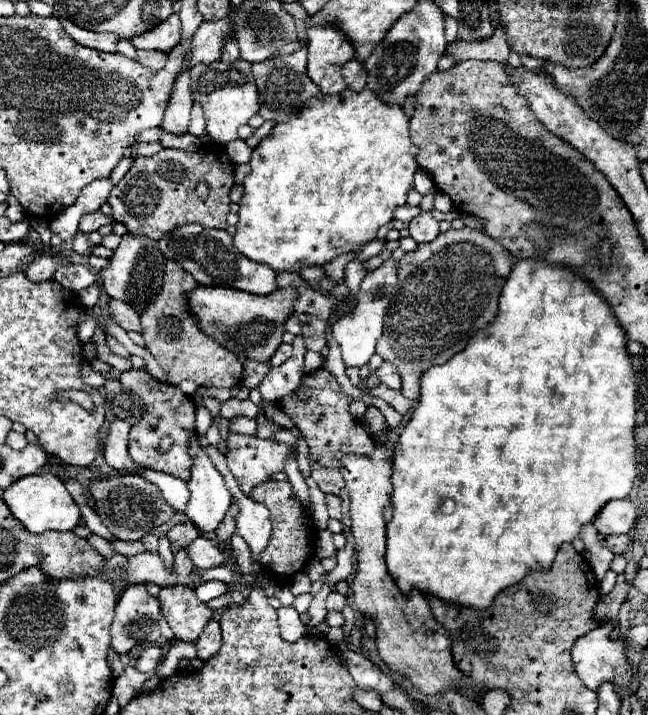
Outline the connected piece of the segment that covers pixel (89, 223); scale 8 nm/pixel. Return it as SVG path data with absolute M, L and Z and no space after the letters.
M94 211L94 213L88 213L80 219L80 233L88 235L92 231L98 231L102 225L112 225L112 223L114 223L112 217L106 217L100 211Z

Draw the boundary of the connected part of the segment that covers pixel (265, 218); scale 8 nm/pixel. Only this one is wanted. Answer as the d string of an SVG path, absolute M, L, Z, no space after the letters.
M344 89L342 93L336 95L324 95L324 97L312 97L304 103L304 109L292 117L288 123L276 123L272 133L260 141L260 145L254 149L252 159L250 159L250 175L244 179L244 195L240 201L240 211L238 211L238 225L236 225L236 235L234 235L234 245L240 253L250 257L252 261L260 261L270 265L274 271L298 271L300 267L310 267L310 265L324 265L336 255L348 253L358 249L362 243L372 241L376 237L376 231L386 225L392 219L392 211L398 205L406 203L408 191L414 187L414 173L418 169L416 165L416 145L412 145L410 139L410 117L400 109L400 105L384 105L376 93L370 89L364 89L360 93L354 93L352 89Z

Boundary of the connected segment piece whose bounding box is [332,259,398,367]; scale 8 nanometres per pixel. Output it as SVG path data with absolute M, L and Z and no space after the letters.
M388 259L378 269L368 271L360 283L360 293L358 293L360 299L358 299L358 305L354 307L354 311L340 317L332 325L332 337L336 339L336 343L342 349L342 361L346 367L362 367L374 355L374 345L376 345L378 337L382 335L382 327L384 327L386 307L388 307L388 303L396 291L396 283L398 283L396 281L396 269L398 269L396 261Z

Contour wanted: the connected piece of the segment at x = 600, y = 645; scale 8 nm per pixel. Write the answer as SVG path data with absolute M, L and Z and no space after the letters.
M602 625L602 627L596 627L594 631L586 633L584 637L578 637L574 641L574 647L572 647L572 661L574 661L574 669L578 673L578 677L584 681L584 685L588 689L596 689L600 683L604 681L612 681L616 683L616 689L620 691L620 699L622 697L628 697L630 695L630 663L628 663L628 657L626 657L626 651L622 647L622 643L618 641L618 637L622 635L620 627L612 627L612 625Z

